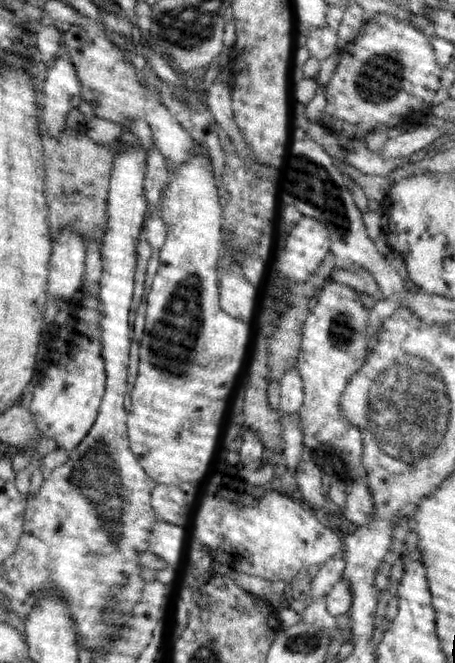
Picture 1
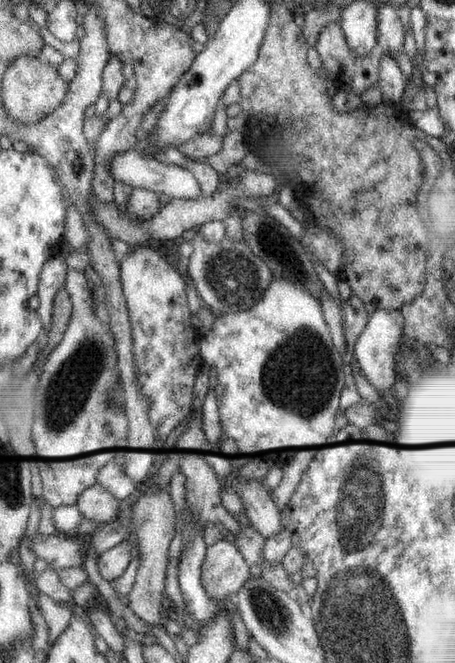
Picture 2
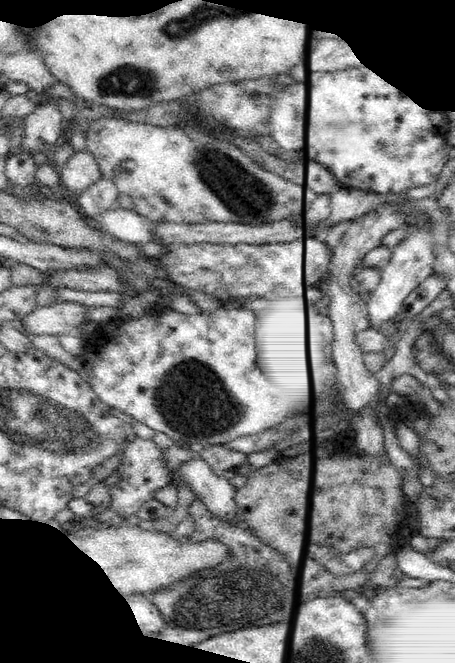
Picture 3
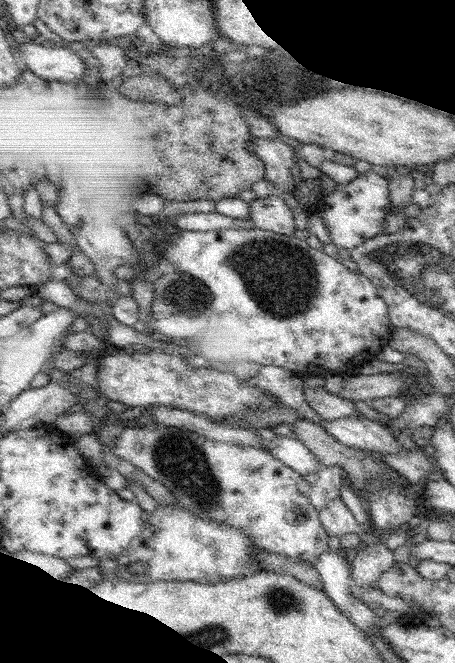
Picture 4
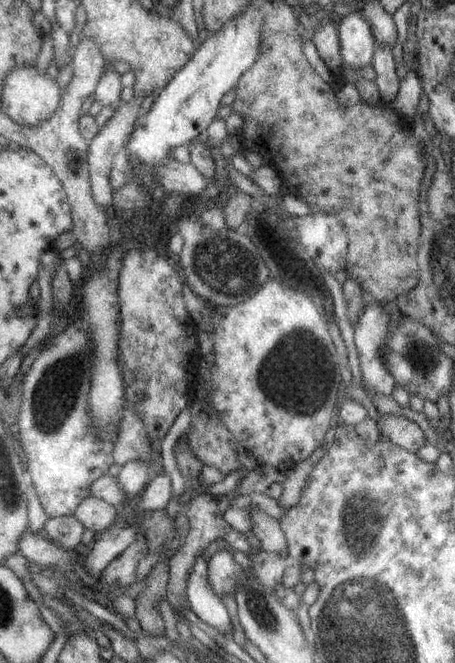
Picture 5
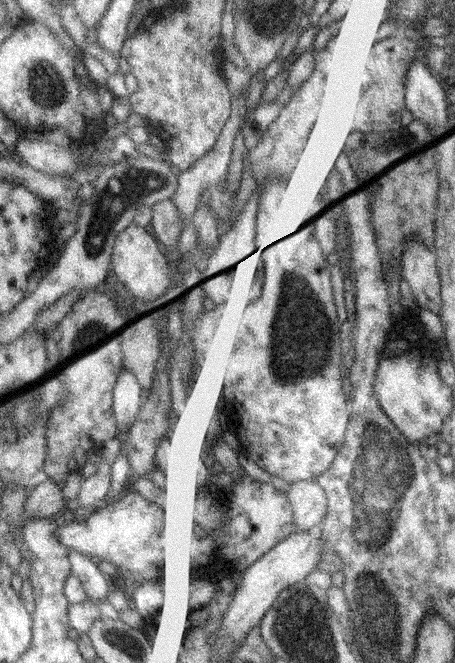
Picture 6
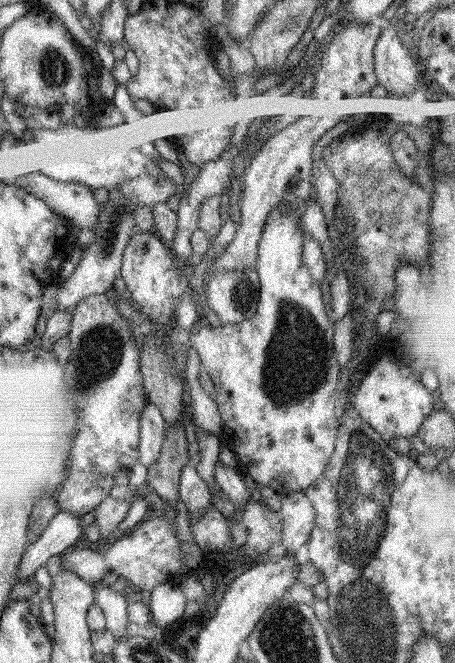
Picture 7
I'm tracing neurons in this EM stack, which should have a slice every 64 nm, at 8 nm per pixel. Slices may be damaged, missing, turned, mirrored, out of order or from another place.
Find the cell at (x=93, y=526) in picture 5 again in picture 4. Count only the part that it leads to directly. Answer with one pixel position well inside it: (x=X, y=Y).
(x=339, y=521)

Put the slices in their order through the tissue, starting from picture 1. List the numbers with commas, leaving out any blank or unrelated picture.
1, 6, 7, 4, 3, 2, 5

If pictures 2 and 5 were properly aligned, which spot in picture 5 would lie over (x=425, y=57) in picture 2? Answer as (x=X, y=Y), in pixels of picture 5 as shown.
(x=420, y=59)

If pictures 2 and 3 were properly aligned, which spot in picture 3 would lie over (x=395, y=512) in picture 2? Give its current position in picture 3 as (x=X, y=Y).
(x=17, y=451)

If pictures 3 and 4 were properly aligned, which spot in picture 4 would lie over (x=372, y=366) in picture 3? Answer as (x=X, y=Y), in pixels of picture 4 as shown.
(x=82, y=262)

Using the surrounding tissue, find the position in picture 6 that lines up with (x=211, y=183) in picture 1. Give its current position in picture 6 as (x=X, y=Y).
(x=258, y=183)

